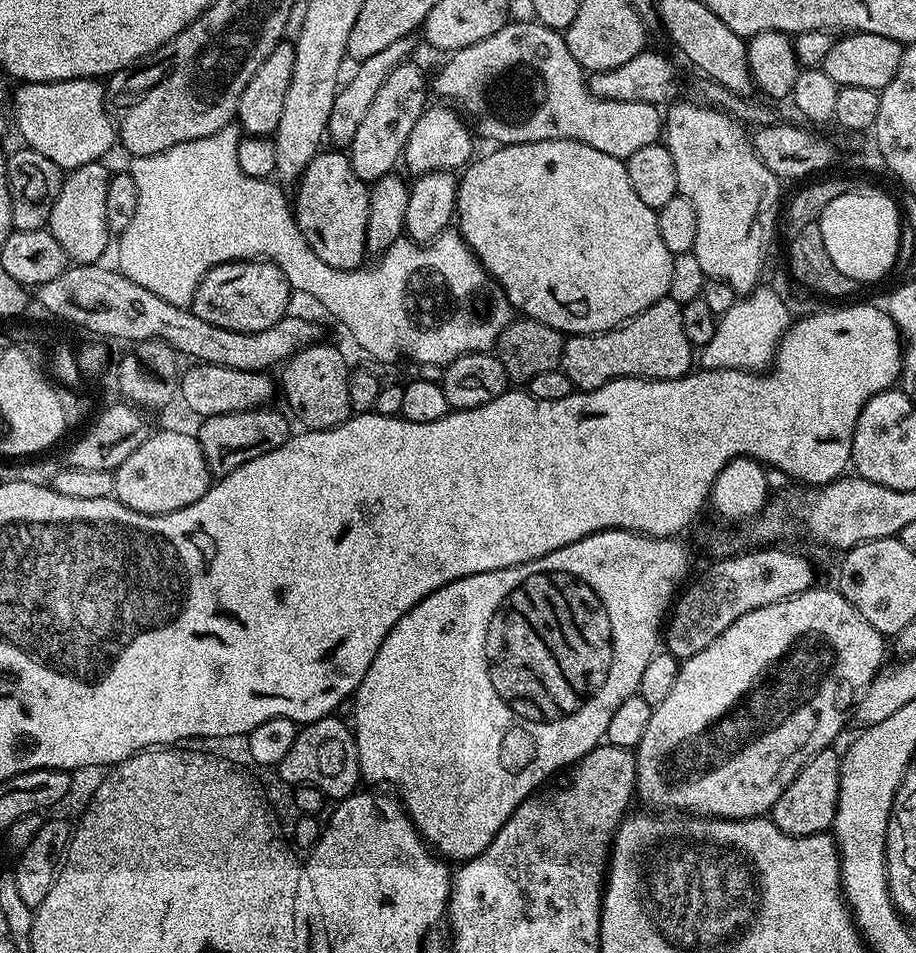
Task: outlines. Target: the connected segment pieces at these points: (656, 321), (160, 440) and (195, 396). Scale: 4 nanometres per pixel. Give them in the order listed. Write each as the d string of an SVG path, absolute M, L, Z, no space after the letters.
M665 298L654 302L654 306L642 310L642 314L610 332L569 335L564 341L560 368L580 390L601 388L606 382L621 380L623 376L633 376L635 380L673 380L679 376L687 376L694 368L694 346L686 338L680 304Z
M172 428L165 432L153 431L130 458L114 470L115 499L147 516L164 516L167 512L182 510L204 497L213 483L199 439L193 433L191 436Z
M193 363L192 368L185 367L180 377L178 389L179 399L196 415L196 418L217 416L218 414L234 414L245 412L251 408L262 408L273 403L272 395L277 395L278 384L272 380L267 371L247 372L246 370L230 370L230 366L214 366L213 364Z

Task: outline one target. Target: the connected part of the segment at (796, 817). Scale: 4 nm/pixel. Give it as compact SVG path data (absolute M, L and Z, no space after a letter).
M835 747L822 750L802 766L790 786L782 790L778 802L772 808L770 819L778 826L780 832L791 836L818 836L831 829L838 806L838 790L840 789L840 757Z

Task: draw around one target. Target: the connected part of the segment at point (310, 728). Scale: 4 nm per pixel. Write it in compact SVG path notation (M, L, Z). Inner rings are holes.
M339 715L323 716L321 720L315 720L303 725L297 731L294 738L294 746L290 746L290 754L282 758L278 766L278 772L286 783L291 786L309 784L324 792L325 797L339 802L345 796L351 796L357 791L361 783L360 759L358 758L358 746L353 729L344 720L339 720Z

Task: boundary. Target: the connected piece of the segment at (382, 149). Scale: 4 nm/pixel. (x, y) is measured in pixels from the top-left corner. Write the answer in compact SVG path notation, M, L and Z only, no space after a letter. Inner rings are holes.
M405 62L390 70L390 78L382 82L378 94L374 94L374 102L370 102L370 110L366 110L354 142L350 145L352 169L358 178L366 182L381 180L393 171L395 164L401 163L406 146L406 138L410 138L410 130L414 130L414 122L418 122L424 113L424 72L413 62Z

